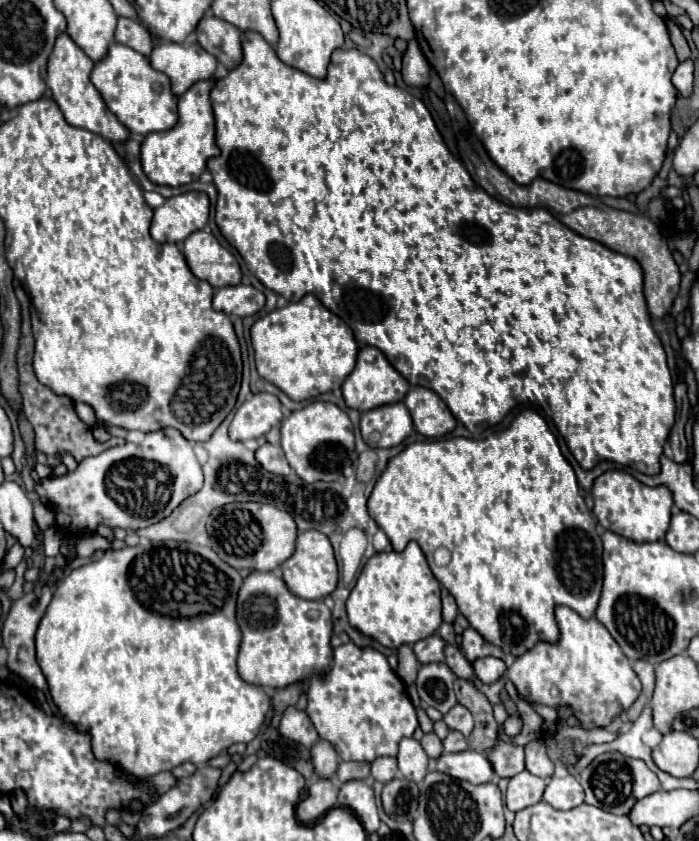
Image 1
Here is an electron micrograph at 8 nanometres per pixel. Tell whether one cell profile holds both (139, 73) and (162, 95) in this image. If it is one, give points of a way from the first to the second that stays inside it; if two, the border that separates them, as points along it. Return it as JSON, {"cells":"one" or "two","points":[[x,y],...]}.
{"cells":"one","points":[[156,86]]}

